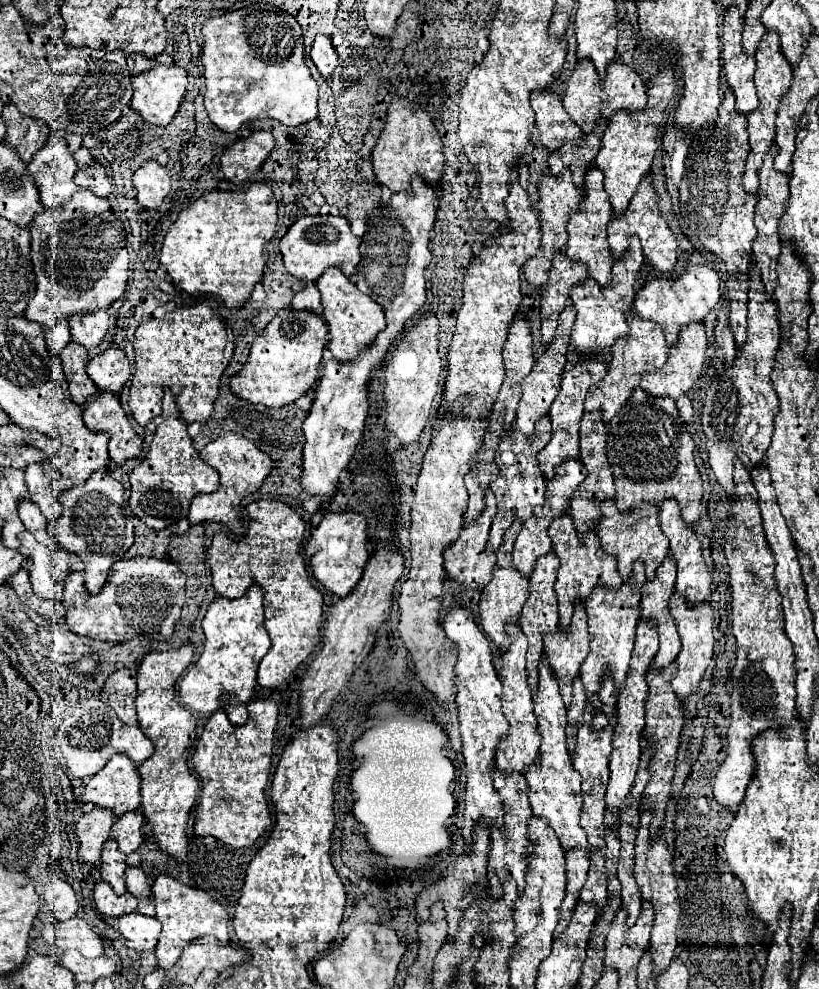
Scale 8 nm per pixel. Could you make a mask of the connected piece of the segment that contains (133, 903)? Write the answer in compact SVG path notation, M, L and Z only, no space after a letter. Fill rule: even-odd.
M97 882L95 884L93 898L95 898L95 904L97 904L99 912L109 916L109 918L129 914L129 912L137 912L137 898L129 892L117 896L107 882Z

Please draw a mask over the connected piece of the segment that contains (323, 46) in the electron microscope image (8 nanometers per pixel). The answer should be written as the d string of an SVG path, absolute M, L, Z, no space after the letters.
M317 36L311 48L311 60L317 66L321 76L329 76L333 68L337 68L337 52L331 46L331 40L327 36Z

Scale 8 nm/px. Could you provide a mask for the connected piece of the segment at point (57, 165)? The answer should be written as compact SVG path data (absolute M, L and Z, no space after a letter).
M65 140L47 142L31 160L27 172L33 178L45 208L61 206L79 190L73 182L77 164L67 150Z

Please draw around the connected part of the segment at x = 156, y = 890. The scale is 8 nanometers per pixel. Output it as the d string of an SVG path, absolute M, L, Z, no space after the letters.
M157 876L153 882L153 898L155 898L155 910L157 910L155 918L161 922L161 936L159 936L159 942L155 948L159 968L163 968L163 970L171 968L179 960L183 948L195 938L215 936L221 942L229 942L227 910L225 910L225 906L213 902L207 896L207 892L185 886L171 876Z

